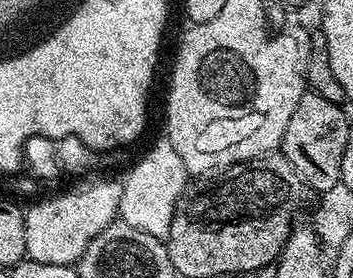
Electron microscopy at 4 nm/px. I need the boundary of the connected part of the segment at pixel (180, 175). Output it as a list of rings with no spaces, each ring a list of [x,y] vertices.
[[[165,136],[159,139],[140,156],[135,167],[122,179],[123,191],[118,217],[125,224],[133,224],[140,232],[149,232],[149,236],[163,240],[169,232],[169,224],[173,224],[173,212],[177,208],[179,198],[189,185],[189,175],[181,156],[177,156],[177,148]]]

